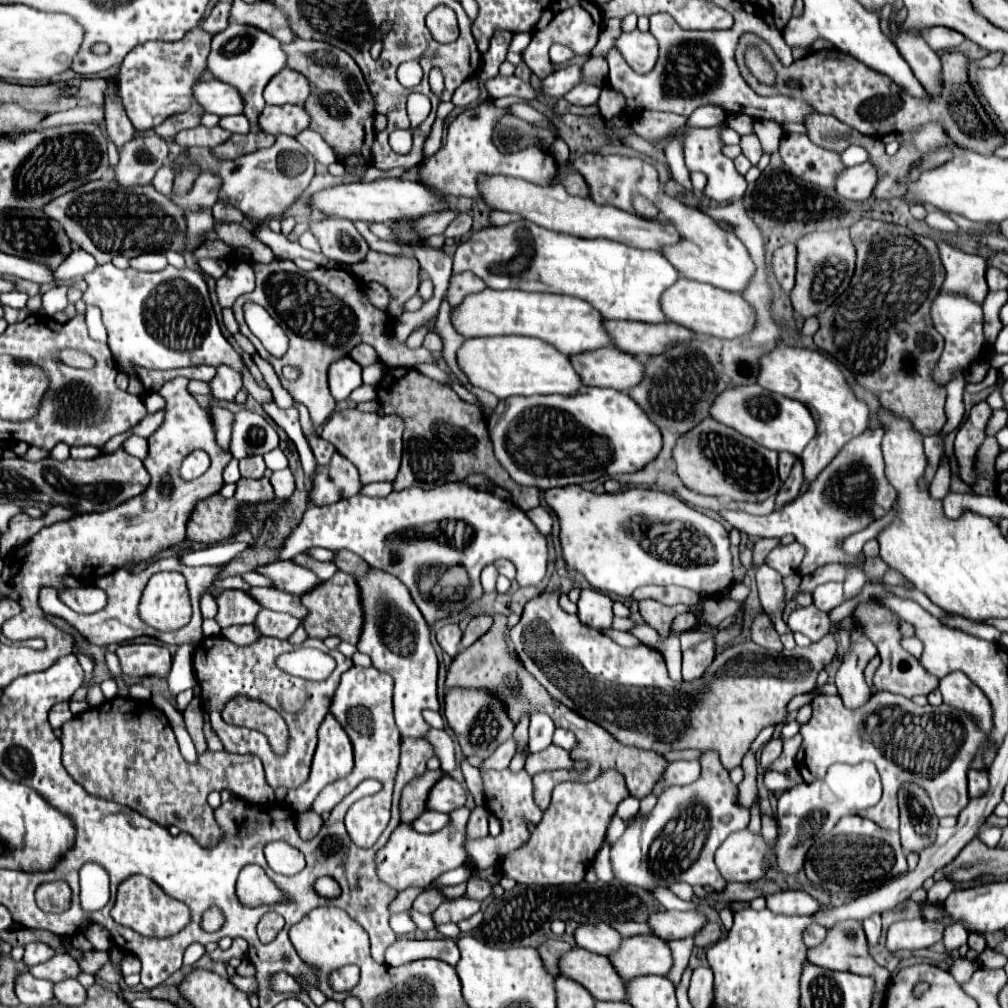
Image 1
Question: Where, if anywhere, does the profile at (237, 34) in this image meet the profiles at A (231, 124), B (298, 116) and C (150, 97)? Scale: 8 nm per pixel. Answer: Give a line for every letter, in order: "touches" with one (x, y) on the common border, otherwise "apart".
A: touches (248, 120)
B: touches (258, 117)
C: touches (209, 53)

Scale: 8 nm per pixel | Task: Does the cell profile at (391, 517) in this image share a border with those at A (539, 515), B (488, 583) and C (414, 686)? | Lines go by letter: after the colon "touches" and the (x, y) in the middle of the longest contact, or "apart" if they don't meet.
A: touches (534, 524)
B: touches (480, 574)
C: touches (408, 591)

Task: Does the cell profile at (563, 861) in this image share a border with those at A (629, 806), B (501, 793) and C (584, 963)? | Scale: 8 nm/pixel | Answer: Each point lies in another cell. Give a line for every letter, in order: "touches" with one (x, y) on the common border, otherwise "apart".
A: touches (620, 802)
B: touches (527, 841)
C: apart

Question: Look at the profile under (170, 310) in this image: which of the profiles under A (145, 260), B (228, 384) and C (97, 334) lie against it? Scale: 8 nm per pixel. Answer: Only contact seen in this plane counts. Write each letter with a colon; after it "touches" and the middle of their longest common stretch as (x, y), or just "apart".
A: touches (148, 271)
B: touches (229, 366)
C: touches (102, 318)

